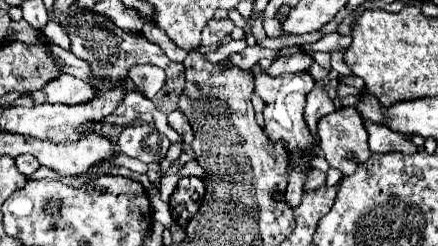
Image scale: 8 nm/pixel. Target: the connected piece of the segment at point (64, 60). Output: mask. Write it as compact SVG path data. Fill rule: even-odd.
M50 47L52 53L54 53L54 59L58 61L58 65L62 65L62 71L64 73L70 73L74 77L84 77L84 79L90 79L92 77L92 85L96 83L96 77L92 75L92 69L86 61L78 59L74 53L70 51L64 51L60 47Z

